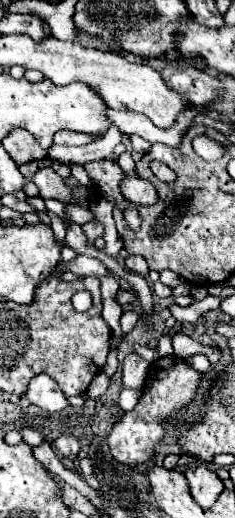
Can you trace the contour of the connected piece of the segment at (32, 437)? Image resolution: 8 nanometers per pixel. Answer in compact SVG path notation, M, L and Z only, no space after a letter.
M25 428L21 430L20 433L22 435L23 441L31 445L32 447L41 445L45 440L41 433L34 428Z

